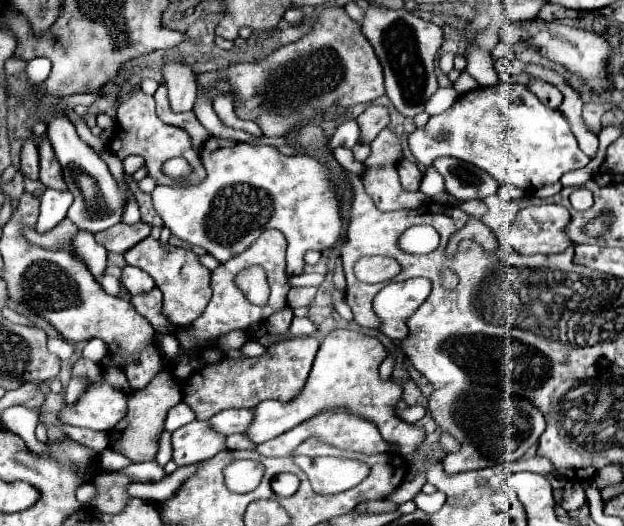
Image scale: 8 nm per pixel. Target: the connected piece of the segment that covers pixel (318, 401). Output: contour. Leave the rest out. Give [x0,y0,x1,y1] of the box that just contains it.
[246,330,426,460]

